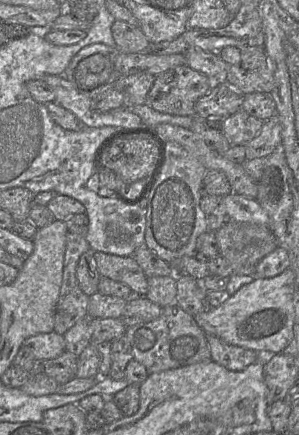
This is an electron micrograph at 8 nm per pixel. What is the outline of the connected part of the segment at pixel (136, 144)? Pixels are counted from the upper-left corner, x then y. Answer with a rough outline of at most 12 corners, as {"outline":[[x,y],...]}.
{"outline":[[145,133],[114,140],[102,163],[118,182],[144,180],[160,155]]}

